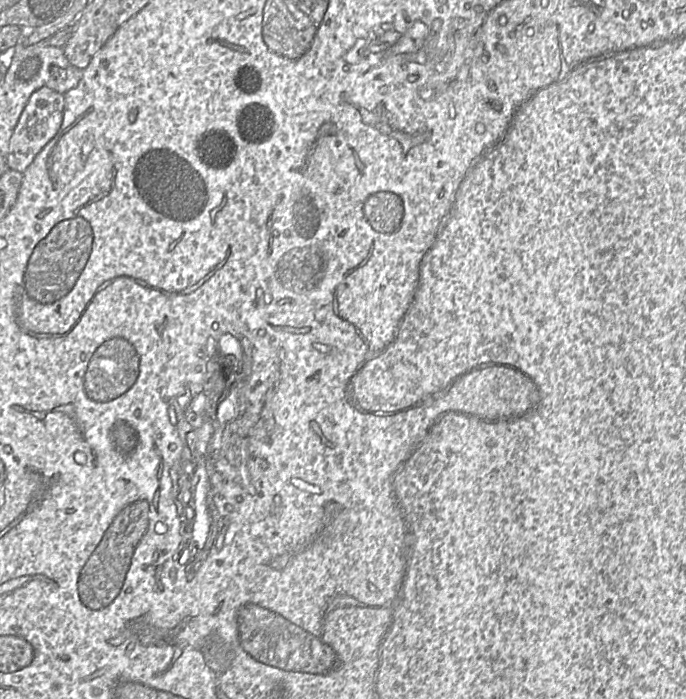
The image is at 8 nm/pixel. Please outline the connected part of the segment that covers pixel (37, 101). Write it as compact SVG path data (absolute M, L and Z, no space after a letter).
M47 86L31 94L9 141L8 154L5 157L9 169L21 173L27 169L36 155L60 130L64 106L64 96Z

